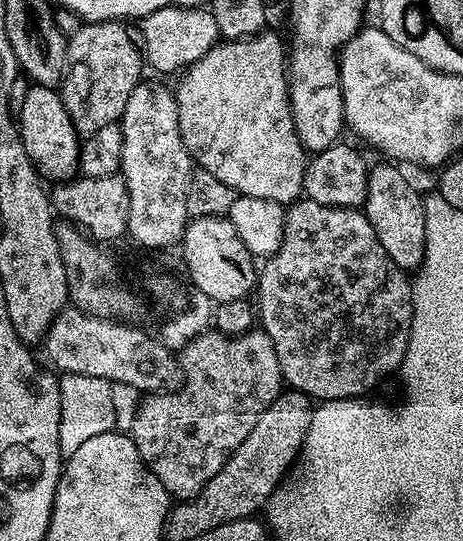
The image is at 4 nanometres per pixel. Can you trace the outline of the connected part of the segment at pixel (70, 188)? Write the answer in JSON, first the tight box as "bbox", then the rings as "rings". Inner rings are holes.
{"bbox":[50,174,130,244],"rings":[[[111,174],[101,178],[77,176],[67,182],[53,185],[50,190],[52,209],[61,219],[80,227],[89,238],[112,244],[115,238],[124,238],[130,220],[130,192],[123,177]]]}

